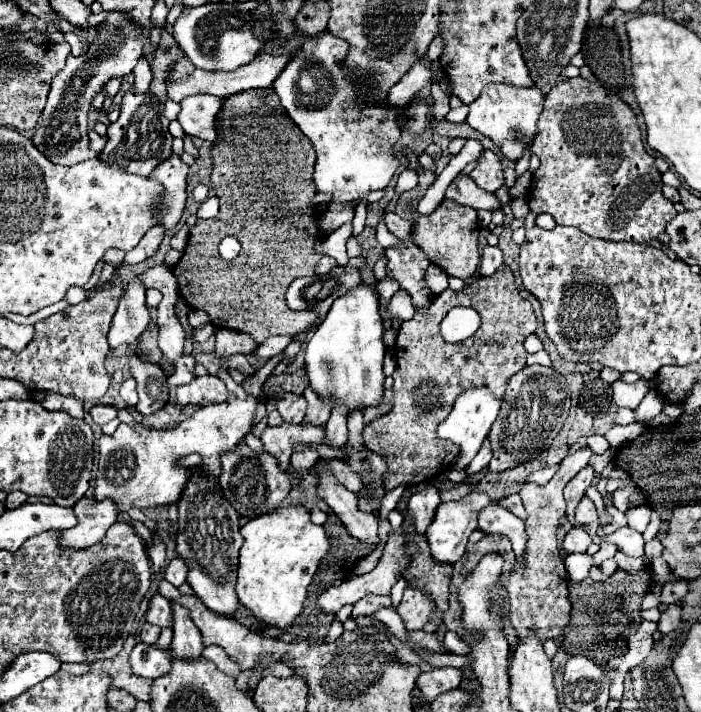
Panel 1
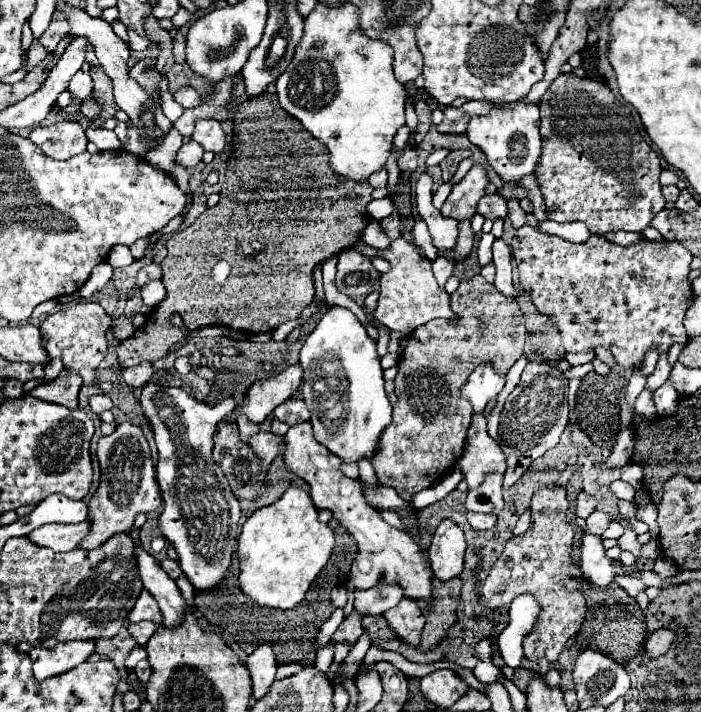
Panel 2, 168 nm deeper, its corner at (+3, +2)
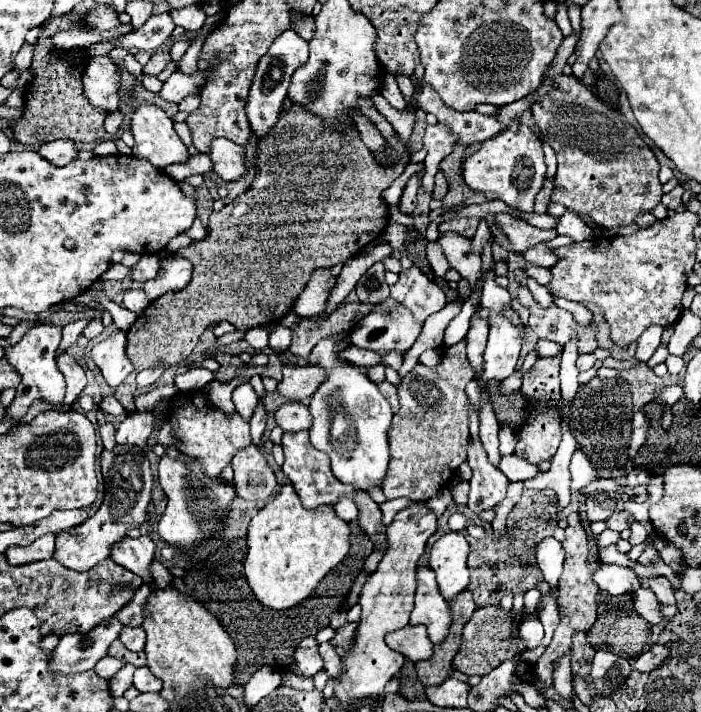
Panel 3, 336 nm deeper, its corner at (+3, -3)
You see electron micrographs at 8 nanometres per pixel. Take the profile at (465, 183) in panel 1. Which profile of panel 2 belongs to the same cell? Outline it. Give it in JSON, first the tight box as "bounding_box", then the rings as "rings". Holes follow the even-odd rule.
{"bounding_box":[478,193,508,219],"rings":[[[492,193],[492,195],[484,195],[478,201],[478,213],[484,215],[486,219],[502,219],[508,215],[506,211],[506,199],[500,193]]]}

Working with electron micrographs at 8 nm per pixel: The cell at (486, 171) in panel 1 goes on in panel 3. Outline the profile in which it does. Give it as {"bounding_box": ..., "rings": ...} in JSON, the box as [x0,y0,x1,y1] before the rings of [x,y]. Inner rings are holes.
{"bounding_box":[440,218,478,238],"rings":[[[454,218],[450,222],[442,222],[440,232],[442,232],[442,236],[448,232],[456,232],[464,238],[472,238],[476,232],[476,226],[478,226],[478,218]]]}

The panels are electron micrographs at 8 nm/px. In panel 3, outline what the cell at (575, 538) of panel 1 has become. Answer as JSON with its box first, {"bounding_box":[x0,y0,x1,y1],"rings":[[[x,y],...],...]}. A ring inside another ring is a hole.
{"bounding_box":[606,512,634,532],"rings":[[[618,512],[618,514],[614,514],[610,520],[606,520],[608,528],[610,528],[610,530],[618,530],[618,532],[630,528],[632,522],[634,522],[634,516],[632,516],[630,512]]]}

